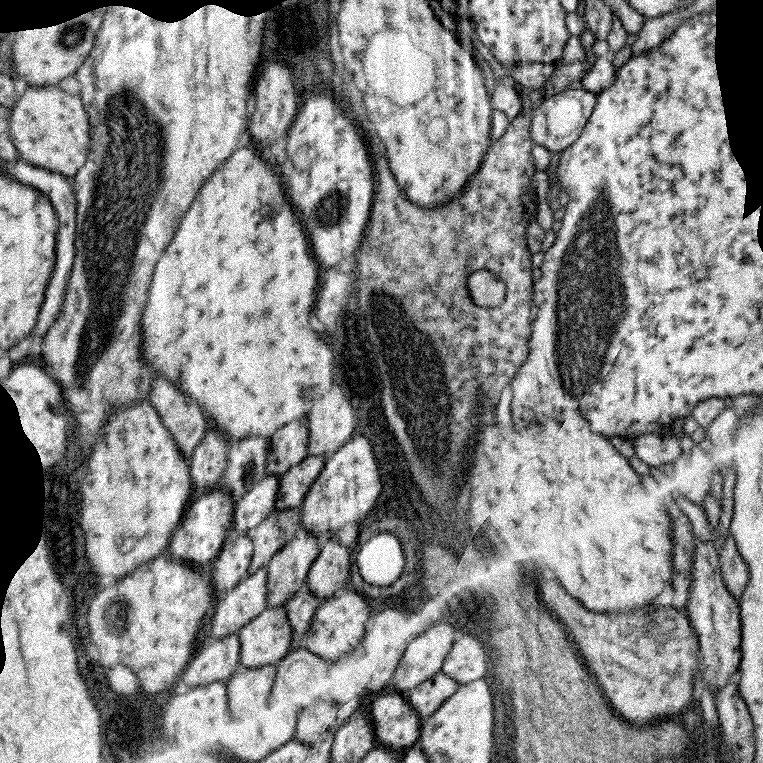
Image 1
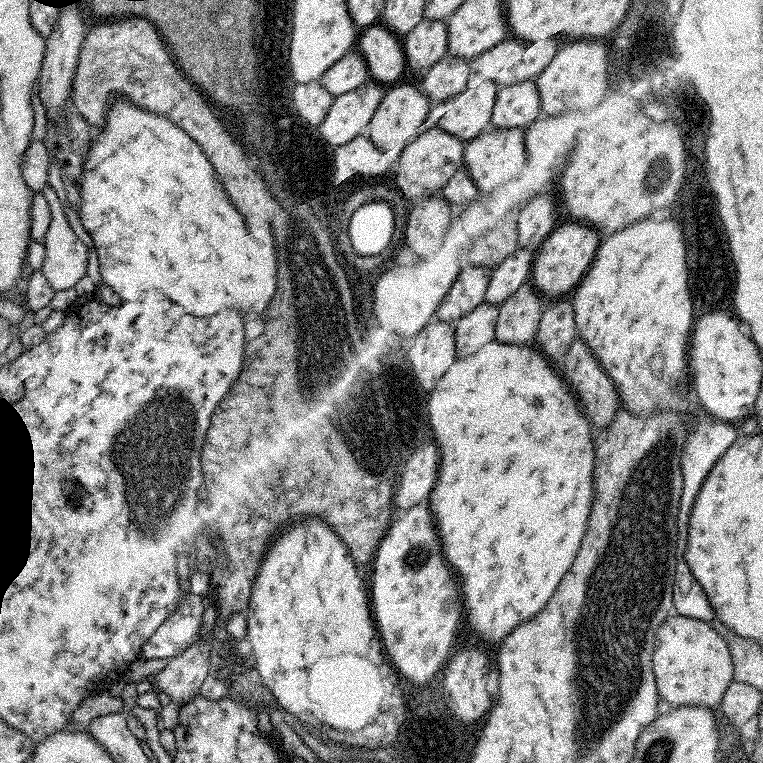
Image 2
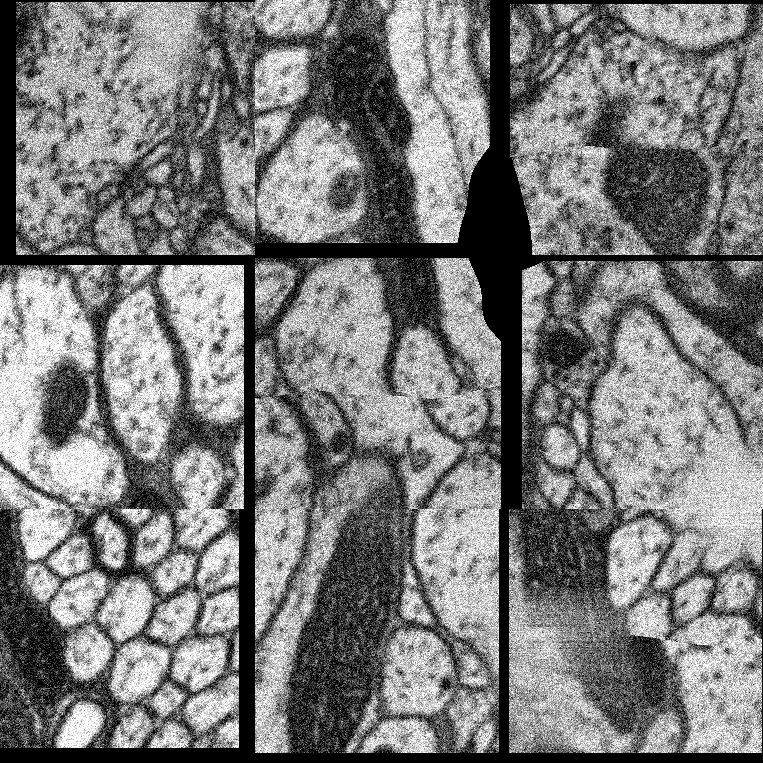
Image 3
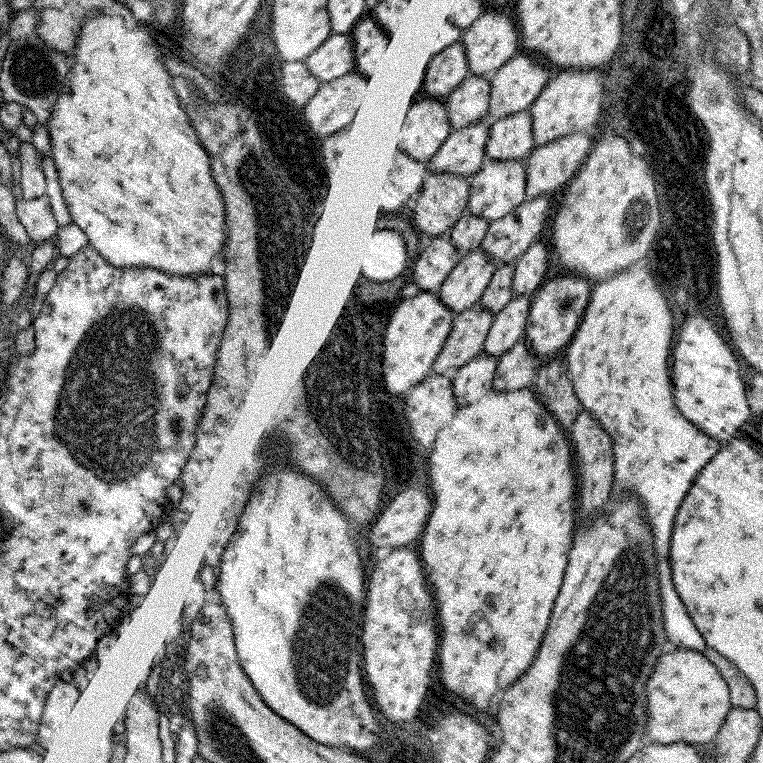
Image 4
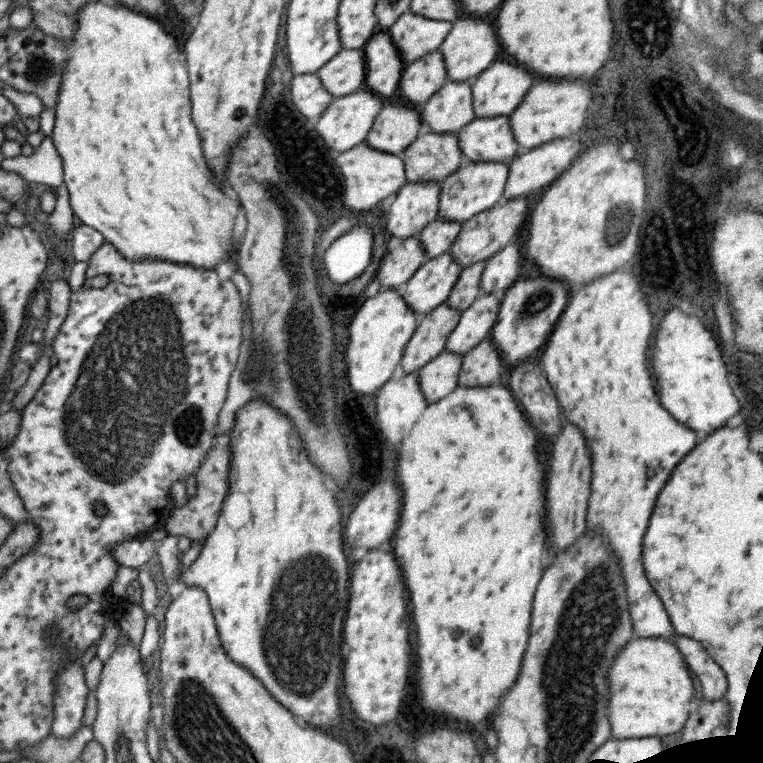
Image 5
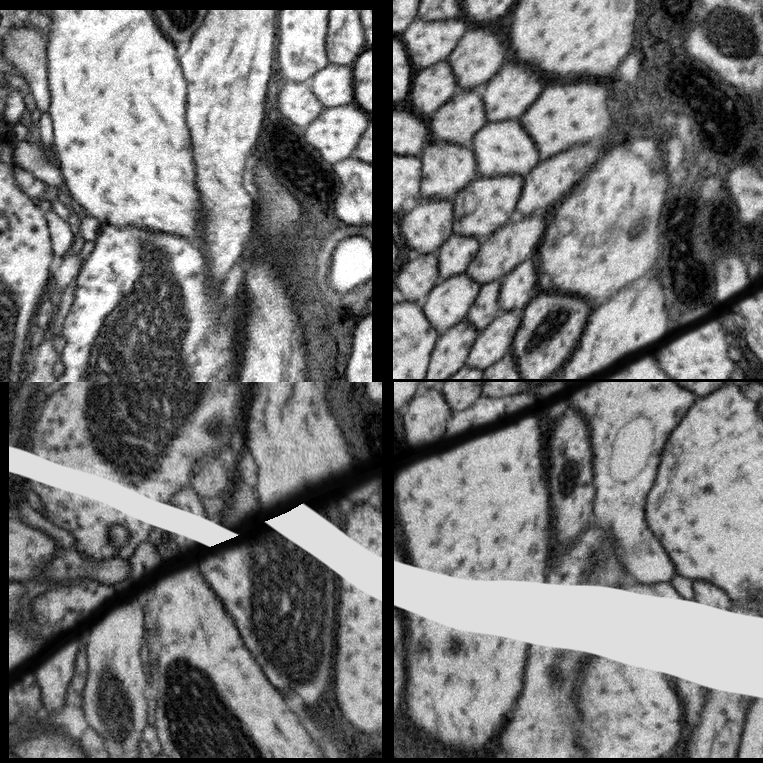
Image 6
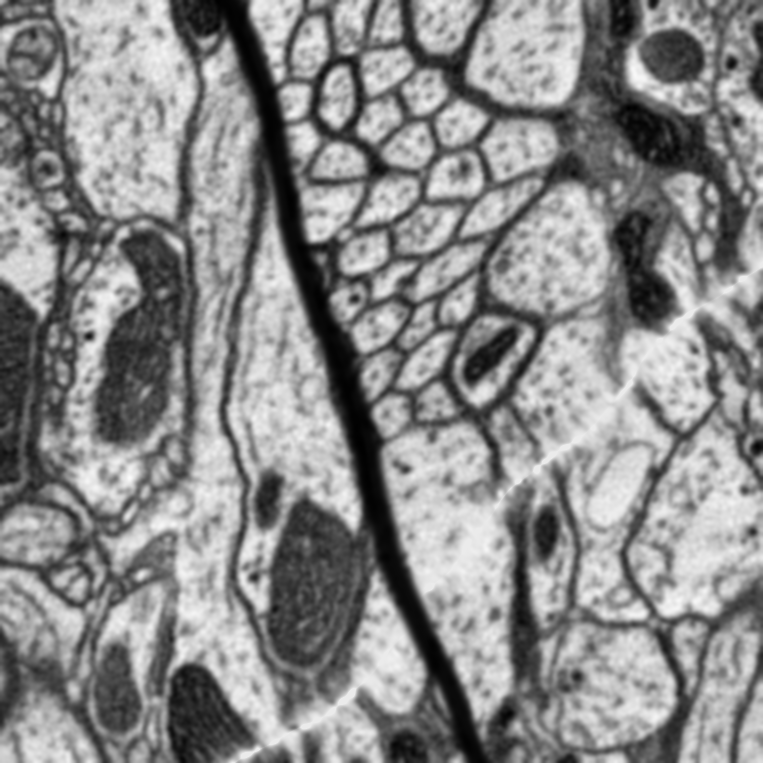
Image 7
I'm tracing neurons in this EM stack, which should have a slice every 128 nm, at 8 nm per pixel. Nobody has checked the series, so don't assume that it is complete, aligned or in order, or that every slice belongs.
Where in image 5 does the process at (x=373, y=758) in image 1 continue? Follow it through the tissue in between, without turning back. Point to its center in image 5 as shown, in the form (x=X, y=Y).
(x=414, y=37)

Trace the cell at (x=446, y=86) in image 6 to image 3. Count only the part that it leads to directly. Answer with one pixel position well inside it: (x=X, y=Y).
(x=150, y=543)

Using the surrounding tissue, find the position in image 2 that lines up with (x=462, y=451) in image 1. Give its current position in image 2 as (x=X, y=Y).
(x=293, y=318)

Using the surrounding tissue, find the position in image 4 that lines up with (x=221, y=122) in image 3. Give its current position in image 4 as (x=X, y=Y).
(x=207, y=636)

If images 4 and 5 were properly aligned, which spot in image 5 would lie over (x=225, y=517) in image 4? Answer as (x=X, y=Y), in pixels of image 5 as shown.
(x=215, y=512)

